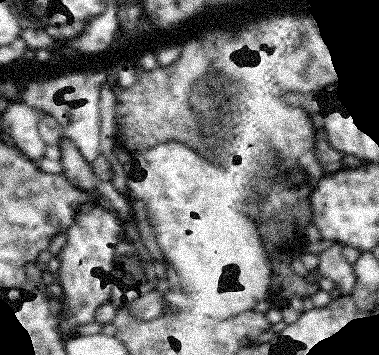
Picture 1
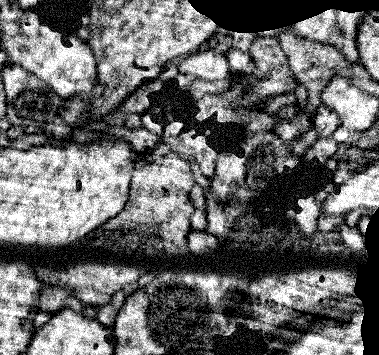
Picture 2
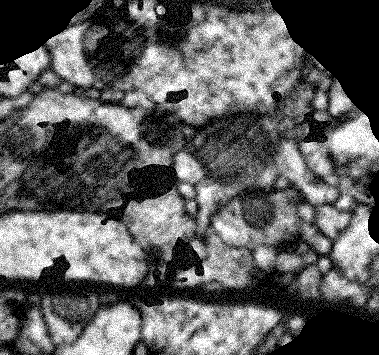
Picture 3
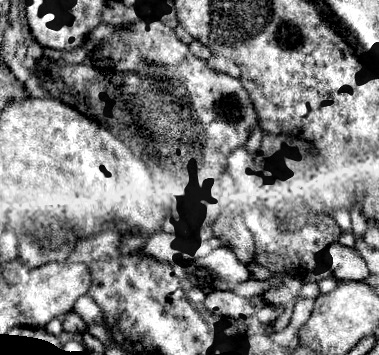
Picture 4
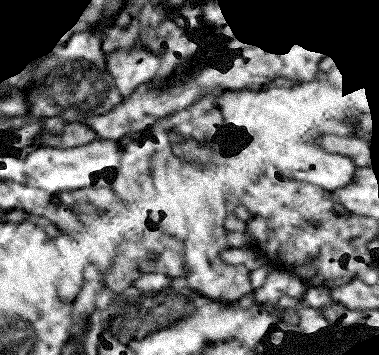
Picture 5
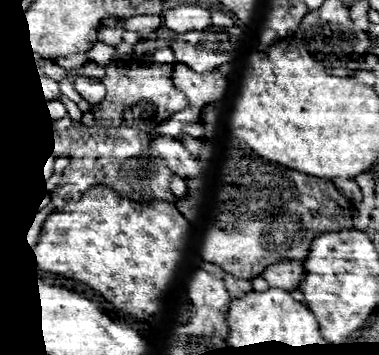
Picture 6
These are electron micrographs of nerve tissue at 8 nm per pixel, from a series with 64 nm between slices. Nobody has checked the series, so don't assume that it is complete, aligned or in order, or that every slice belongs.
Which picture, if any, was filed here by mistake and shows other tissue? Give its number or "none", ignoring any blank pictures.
5

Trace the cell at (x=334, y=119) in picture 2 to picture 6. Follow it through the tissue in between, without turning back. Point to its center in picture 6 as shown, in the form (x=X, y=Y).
(x=92, y=90)

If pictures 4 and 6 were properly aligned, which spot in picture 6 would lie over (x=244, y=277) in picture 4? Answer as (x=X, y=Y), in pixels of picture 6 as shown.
(x=181, y=48)

